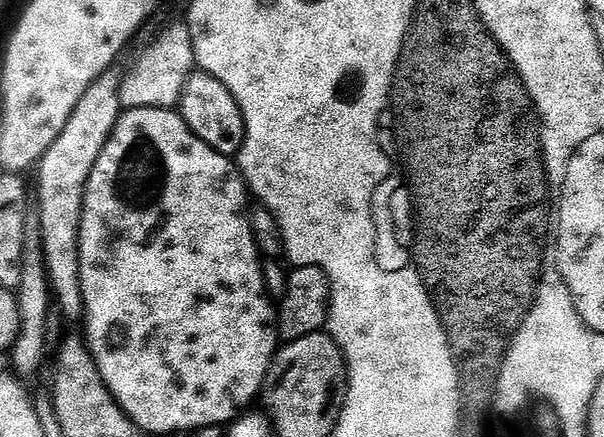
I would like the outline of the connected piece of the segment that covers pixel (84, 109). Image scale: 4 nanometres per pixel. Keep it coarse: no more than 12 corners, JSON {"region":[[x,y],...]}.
{"region":[[100,76],[36,165],[56,311],[85,315],[85,187],[123,111]]}

